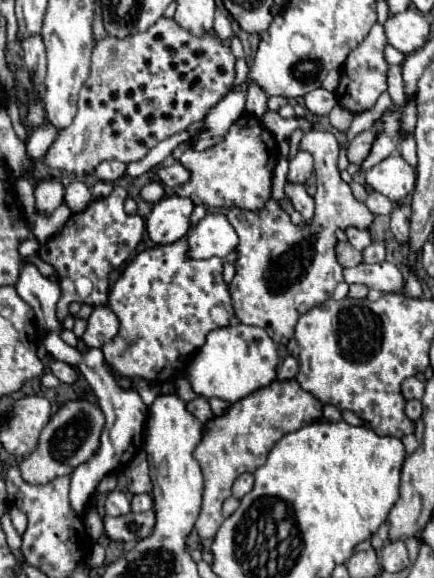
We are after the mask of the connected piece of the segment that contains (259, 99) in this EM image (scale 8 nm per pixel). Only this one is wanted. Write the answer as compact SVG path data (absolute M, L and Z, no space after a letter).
M255 85L247 89L247 113L255 115L257 119L261 119L267 113L267 95Z

